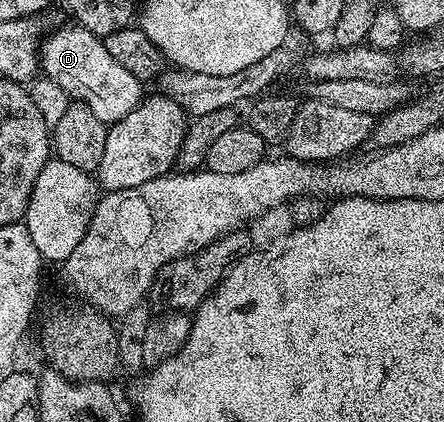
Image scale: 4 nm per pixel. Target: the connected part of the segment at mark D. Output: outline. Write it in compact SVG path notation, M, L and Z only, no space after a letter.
M71 25L71 27L62 27L59 31L52 32L50 40L48 39L49 35L40 47L41 74L43 76L46 74L60 90L74 95L70 97L77 97L87 107L90 107L92 113L96 113L96 117L100 117L102 123L109 125L120 121L120 117L128 117L128 113L132 113L132 109L136 109L142 102L144 98L143 80L132 77L132 73L128 73L128 69L124 69L124 65L120 65L120 61L116 61L112 53L108 53L105 42L99 36L83 27Z

